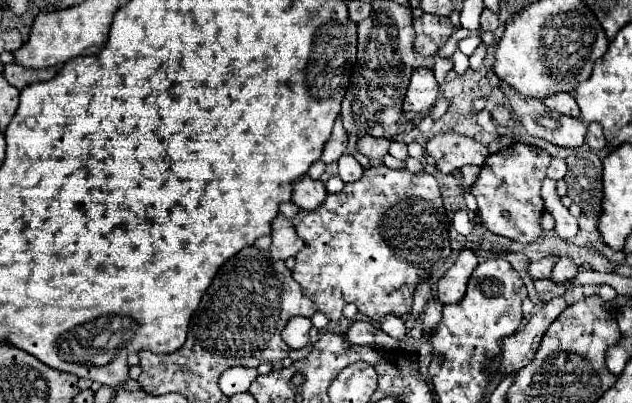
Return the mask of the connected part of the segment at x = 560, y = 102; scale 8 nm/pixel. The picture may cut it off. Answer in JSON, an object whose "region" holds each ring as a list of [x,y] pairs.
{"region":[[[554,93],[554,95],[548,95],[544,99],[540,99],[546,107],[562,113],[562,115],[570,115],[570,117],[578,117],[580,115],[580,109],[576,105],[576,99],[572,97],[572,93]]]}

